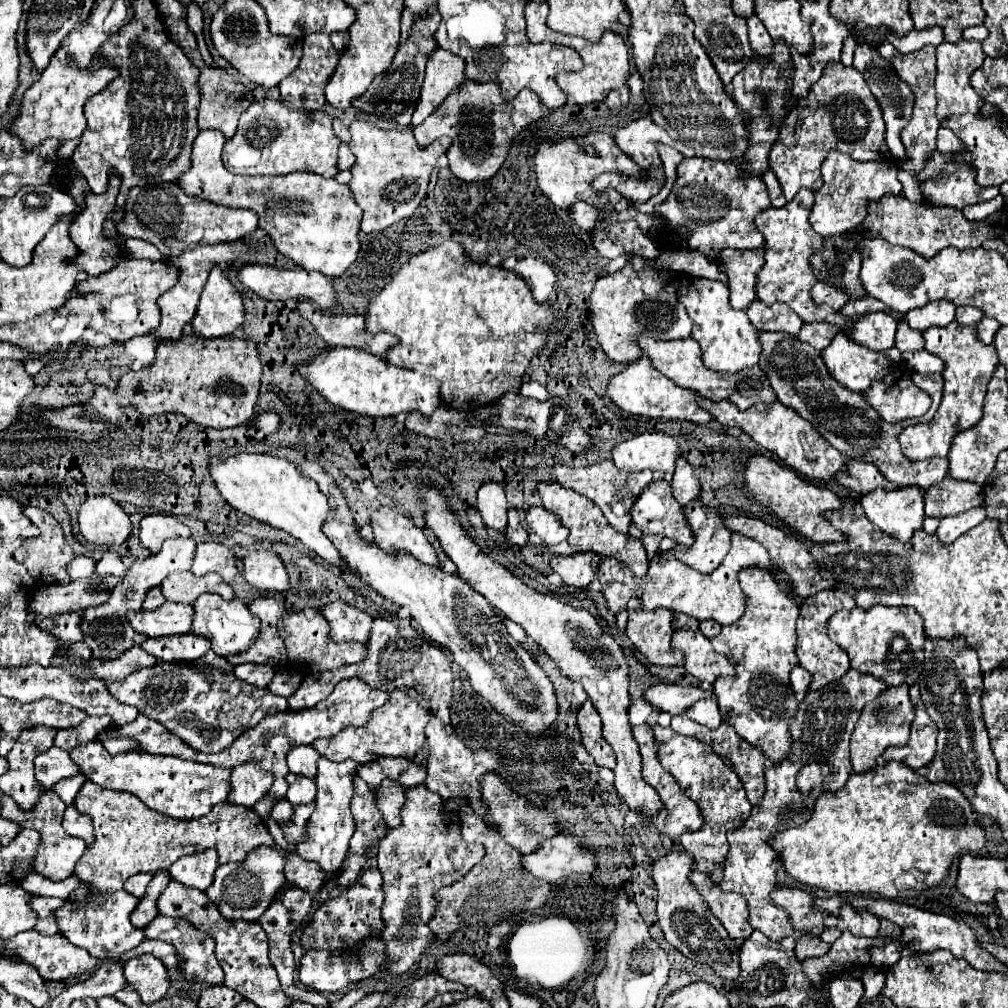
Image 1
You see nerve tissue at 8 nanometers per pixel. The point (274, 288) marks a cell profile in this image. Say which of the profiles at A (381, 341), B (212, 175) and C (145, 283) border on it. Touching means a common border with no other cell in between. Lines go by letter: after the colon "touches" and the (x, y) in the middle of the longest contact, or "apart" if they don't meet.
A: touches (316, 307)
B: touches (315, 270)
C: apart

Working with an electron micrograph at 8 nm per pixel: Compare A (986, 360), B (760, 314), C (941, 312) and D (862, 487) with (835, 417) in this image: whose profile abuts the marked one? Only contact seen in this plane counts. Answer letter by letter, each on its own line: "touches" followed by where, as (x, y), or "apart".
A: touches (922, 422)
B: touches (778, 331)
C: apart
D: touches (876, 468)

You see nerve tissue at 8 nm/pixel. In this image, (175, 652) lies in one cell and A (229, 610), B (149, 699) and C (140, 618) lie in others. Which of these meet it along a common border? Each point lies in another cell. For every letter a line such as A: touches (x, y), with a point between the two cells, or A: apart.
A: touches (203, 637)
B: touches (168, 661)
C: touches (169, 634)

